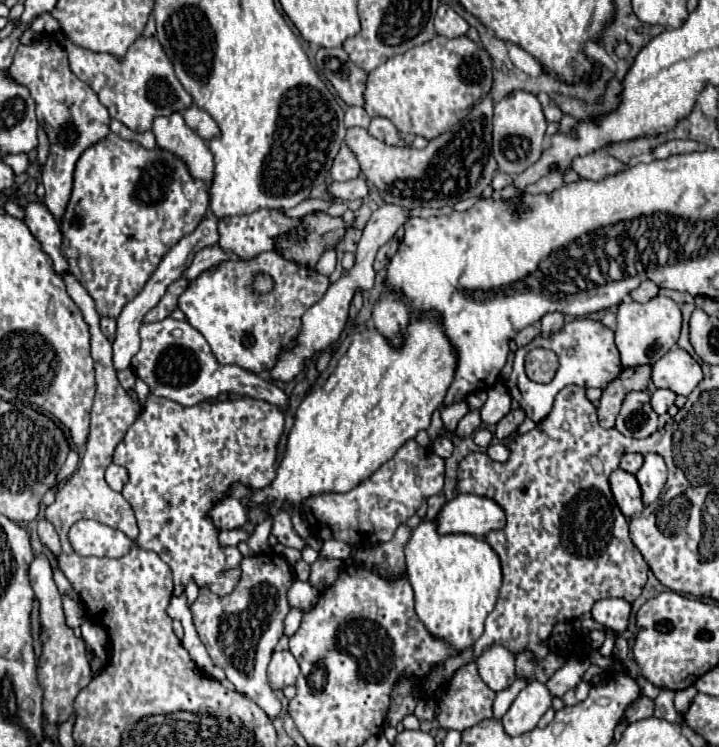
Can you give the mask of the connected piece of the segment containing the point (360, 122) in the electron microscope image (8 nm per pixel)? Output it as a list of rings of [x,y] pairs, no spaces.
[[[348,107],[346,111],[346,125],[348,127],[368,127],[370,125],[370,117],[364,111],[364,107]]]

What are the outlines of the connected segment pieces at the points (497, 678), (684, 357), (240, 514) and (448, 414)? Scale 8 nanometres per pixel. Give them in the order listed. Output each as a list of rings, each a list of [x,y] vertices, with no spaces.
[[[492,645],[478,659],[478,673],[492,691],[504,691],[516,679],[514,655],[502,645]]]
[[[672,347],[654,363],[652,381],[656,387],[672,389],[676,395],[688,395],[702,381],[702,369],[690,353],[680,347]]]
[[[228,495],[216,501],[206,515],[216,529],[240,529],[248,519],[246,509],[242,509],[242,503]]]
[[[460,401],[460,403],[454,403],[454,405],[448,405],[442,409],[442,419],[444,419],[444,427],[448,433],[452,433],[458,425],[458,421],[470,411],[468,403],[466,401]]]

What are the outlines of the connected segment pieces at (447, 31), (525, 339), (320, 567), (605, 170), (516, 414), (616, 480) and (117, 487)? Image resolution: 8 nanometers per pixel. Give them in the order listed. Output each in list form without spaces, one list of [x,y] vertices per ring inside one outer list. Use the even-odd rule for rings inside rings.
[[[442,3],[436,13],[436,33],[454,39],[466,35],[466,31],[468,31],[468,23],[448,3]]]
[[[530,325],[530,327],[526,327],[526,329],[522,329],[518,335],[516,335],[516,345],[518,347],[524,347],[524,345],[528,345],[536,335],[540,335],[540,329],[538,329],[538,325]]]
[[[318,559],[318,561],[316,561],[316,563],[312,563],[312,567],[310,567],[308,583],[310,583],[310,585],[314,585],[318,591],[328,589],[328,587],[336,581],[336,577],[338,577],[338,573],[340,573],[342,565],[344,565],[342,561]]]
[[[588,153],[584,157],[574,157],[570,167],[582,179],[592,179],[592,181],[598,181],[602,177],[614,175],[620,169],[624,169],[624,165],[618,159],[614,159],[614,157],[600,157],[600,155],[594,155],[594,153]]]
[[[512,409],[508,415],[504,415],[504,417],[498,421],[498,425],[496,425],[496,437],[498,437],[498,439],[510,437],[510,433],[516,431],[516,427],[518,427],[524,419],[526,419],[526,415],[524,415],[522,409]]]
[[[616,469],[610,475],[610,487],[612,487],[614,499],[616,499],[618,507],[620,507],[620,511],[626,517],[634,517],[636,513],[640,513],[644,509],[642,489],[640,489],[640,485],[638,485],[638,481],[636,481],[636,477],[632,473]]]
[[[112,463],[112,465],[106,469],[106,483],[108,483],[114,491],[122,491],[122,487],[126,485],[126,469]]]

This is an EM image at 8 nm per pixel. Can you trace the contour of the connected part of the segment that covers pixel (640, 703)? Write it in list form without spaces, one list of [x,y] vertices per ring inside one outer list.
[[[640,697],[636,699],[624,713],[624,721],[626,723],[634,723],[634,721],[640,721],[640,719],[648,719],[652,717],[654,713],[654,701],[648,699],[648,697]]]

